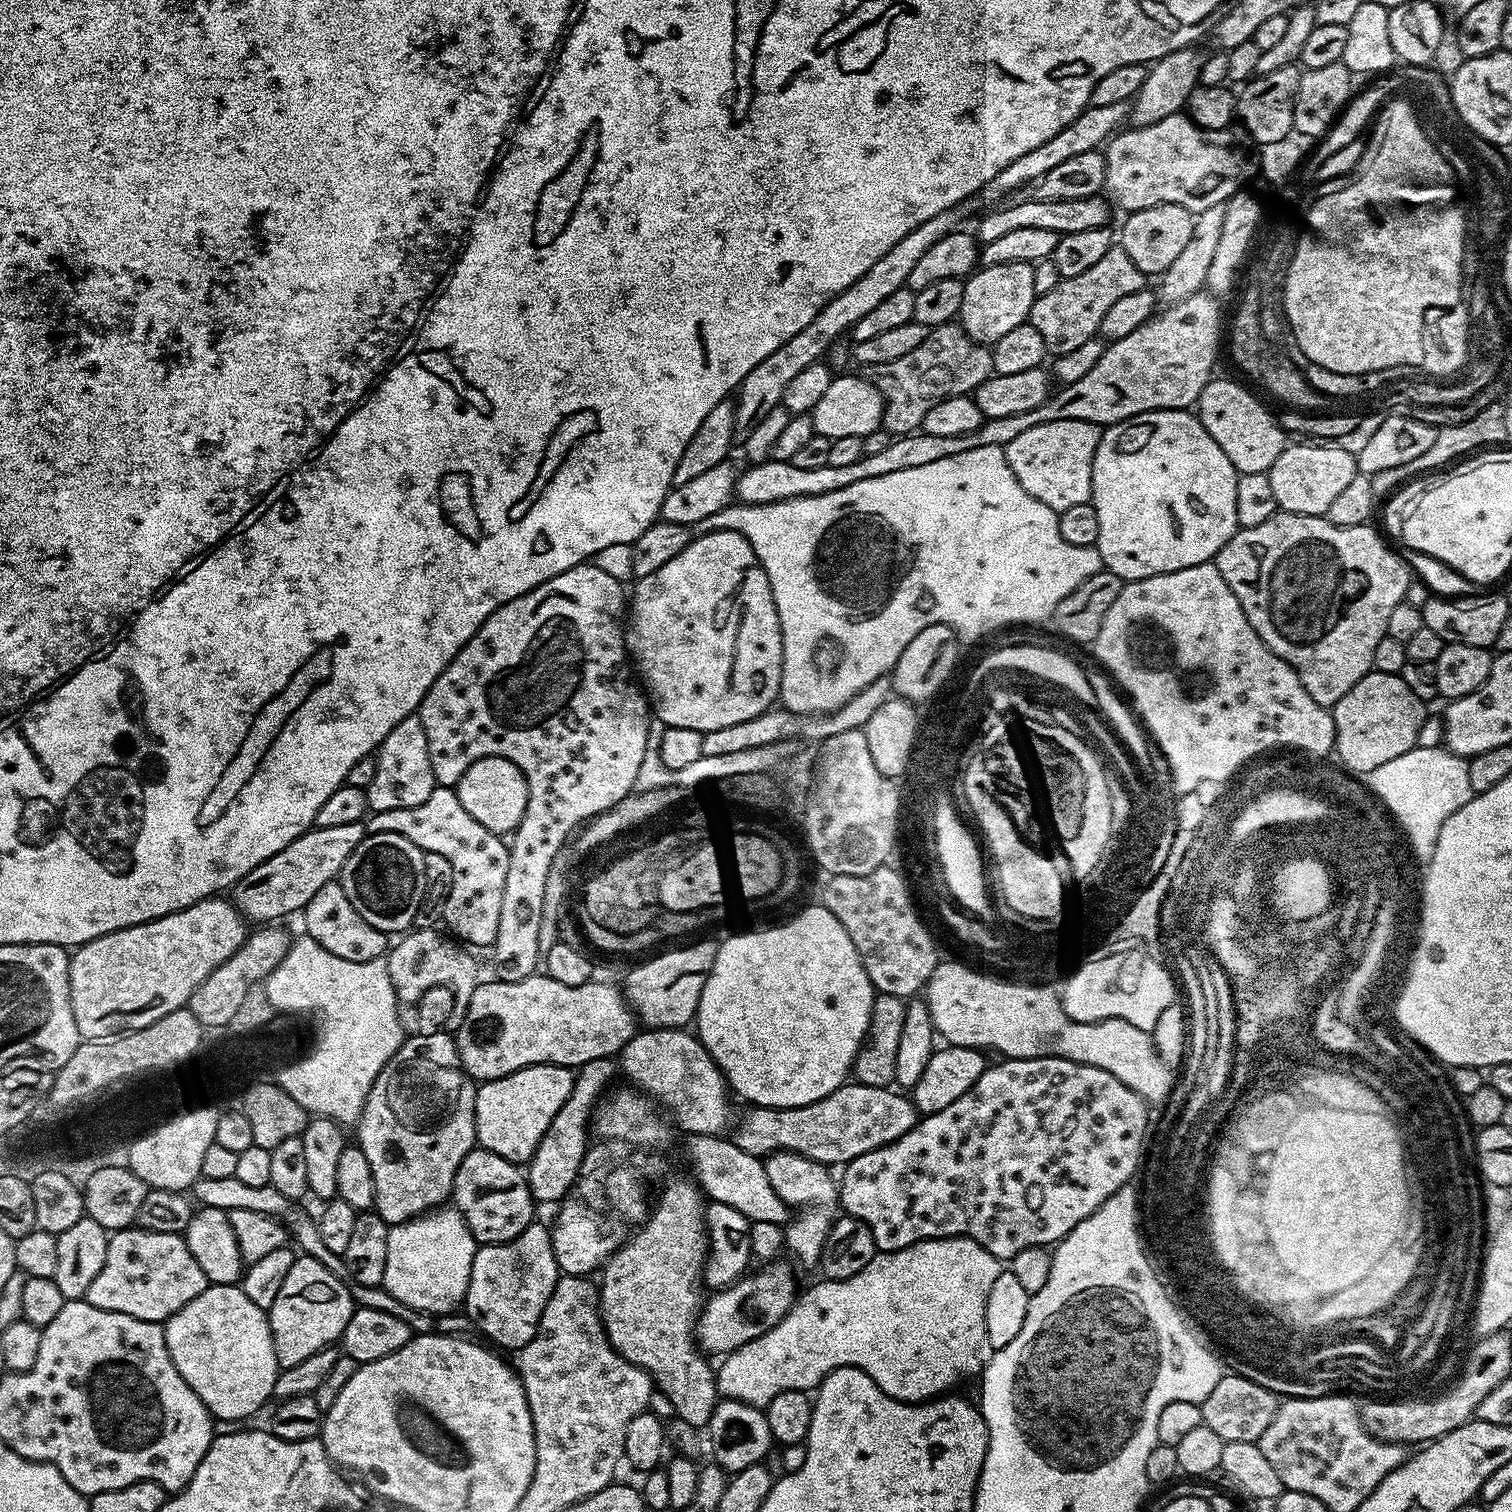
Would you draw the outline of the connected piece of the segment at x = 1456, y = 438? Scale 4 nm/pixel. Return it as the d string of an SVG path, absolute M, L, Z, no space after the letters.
M1496 398L1493 404L1488 404L1481 412L1474 413L1469 420L1464 420L1461 424L1452 424L1449 428L1441 427L1436 433L1434 446L1430 446L1430 450L1426 450L1426 454L1422 454L1422 458L1414 458L1414 462L1406 462L1406 466L1394 466L1394 470L1382 470L1377 476L1372 477L1374 494L1378 498L1387 497L1389 493L1405 485L1408 481L1415 480L1425 473L1431 473L1433 470L1440 470L1438 468L1450 463L1455 456L1464 456L1467 452L1482 447L1483 444L1505 443L1508 439L1504 402L1503 399Z

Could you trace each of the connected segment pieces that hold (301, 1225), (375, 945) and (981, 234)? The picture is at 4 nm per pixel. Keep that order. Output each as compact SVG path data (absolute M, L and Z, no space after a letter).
M201 1176L192 1185L190 1192L194 1197L195 1203L206 1208L217 1208L227 1213L230 1210L254 1210L254 1214L273 1216L275 1220L281 1221L284 1227L287 1228L291 1243L303 1255L312 1256L318 1262L322 1262L322 1266L326 1266L326 1270L330 1270L335 1276L347 1277L348 1271L343 1259L333 1254L330 1250L326 1250L326 1245L322 1242L322 1234L320 1233L317 1217L315 1215L311 1216L308 1212L303 1212L300 1208L296 1208L300 1206L297 1206L290 1198L286 1198L286 1194L282 1194L279 1190L274 1190L272 1184L267 1184L266 1186L245 1186L243 1182L238 1182L236 1176L231 1176L230 1178L206 1178Z
M338 882L322 886L314 898L302 909L304 929L308 937L318 946L322 946L330 954L338 954L338 958L346 958L346 962L370 962L381 959L389 951L389 933L378 930L354 910L350 898L346 898L346 890Z
M1103 195L1090 198L1070 198L1070 202L1046 202L1029 198L1010 204L1006 208L997 207L997 212L988 213L974 228L974 235L981 245L994 242L1011 234L1013 230L1054 230L1060 237L1066 234L1078 234L1082 230L1098 230L1105 227L1108 221L1110 204Z

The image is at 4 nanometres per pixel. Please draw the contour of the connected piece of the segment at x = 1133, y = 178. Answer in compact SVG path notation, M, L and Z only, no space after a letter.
M1177 114L1162 118L1162 122L1154 122L1150 126L1132 126L1129 129L1129 132L1117 131L1107 141L1104 152L1108 163L1104 192L1115 207L1117 204L1121 208L1121 213L1146 210L1159 204L1180 204L1187 212L1199 214L1202 210L1210 210L1210 206L1224 204L1242 188L1240 179L1248 164L1244 151L1250 145L1249 137L1243 131L1235 132L1232 126L1220 128L1217 132L1209 128L1197 128L1187 114Z

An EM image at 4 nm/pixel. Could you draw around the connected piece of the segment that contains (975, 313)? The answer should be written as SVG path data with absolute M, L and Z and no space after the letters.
M1004 262L989 268L981 267L964 280L958 323L975 344L991 346L1002 338L1002 334L1027 321L1036 297L1033 265Z

